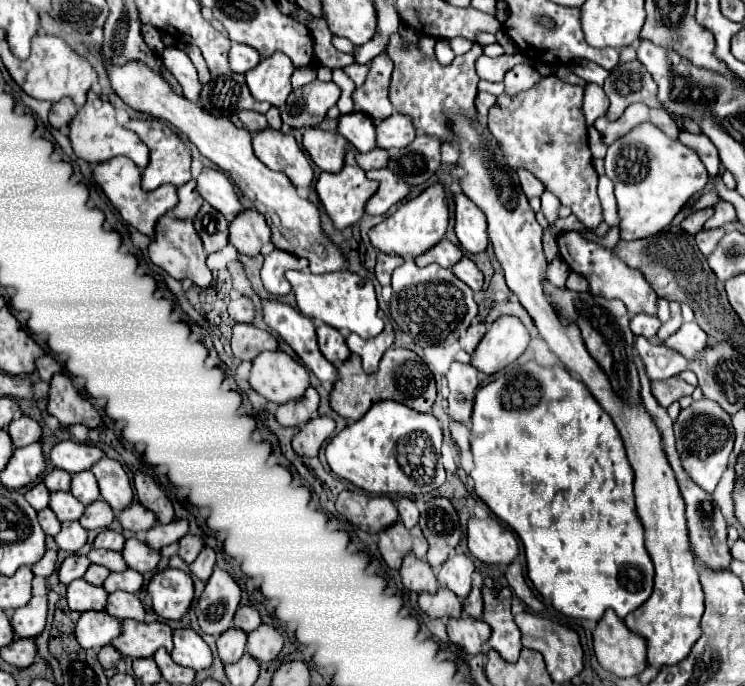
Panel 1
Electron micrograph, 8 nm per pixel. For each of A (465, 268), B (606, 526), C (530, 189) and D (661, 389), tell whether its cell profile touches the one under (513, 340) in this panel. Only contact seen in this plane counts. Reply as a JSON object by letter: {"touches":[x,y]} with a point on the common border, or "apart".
{"A":"apart","B":{"touches":[504,368]},"C":"apart","D":"apart"}

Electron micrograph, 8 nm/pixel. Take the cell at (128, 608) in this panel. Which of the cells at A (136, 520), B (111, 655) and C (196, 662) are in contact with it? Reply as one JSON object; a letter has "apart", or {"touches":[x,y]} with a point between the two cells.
{"A":"apart","B":"apart","C":"apart"}

